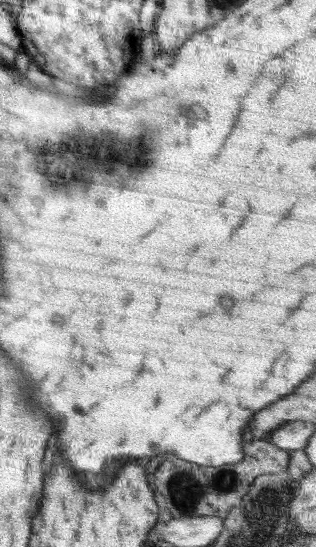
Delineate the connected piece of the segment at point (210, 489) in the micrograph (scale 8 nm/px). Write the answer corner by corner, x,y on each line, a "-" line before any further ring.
265,439
245,441
241,444
244,458
236,464
221,464
207,467
201,464
178,460
176,456
166,456
154,472
152,484
157,498
164,508
168,508
174,520
184,516
219,516
226,518
232,506
241,504
249,492
251,484
259,476
266,474
285,474
290,461
290,451
282,450

